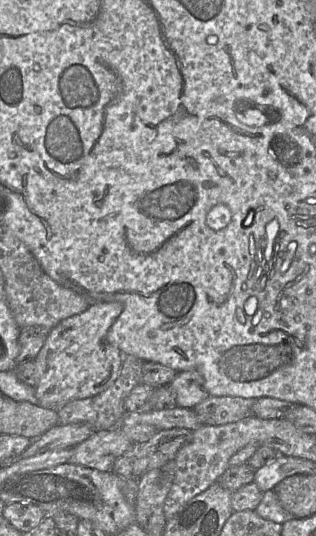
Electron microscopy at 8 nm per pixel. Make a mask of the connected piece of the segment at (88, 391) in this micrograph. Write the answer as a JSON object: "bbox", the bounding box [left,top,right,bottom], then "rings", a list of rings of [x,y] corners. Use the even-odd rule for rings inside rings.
{"bbox":[34,301,123,410],"rings":[[[117,301],[89,305],[84,312],[62,320],[50,330],[34,359],[39,372],[35,395],[40,407],[59,410],[72,400],[96,396],[114,383],[121,370],[123,354],[107,341],[107,333],[122,307]]]}

